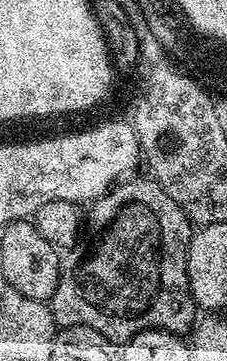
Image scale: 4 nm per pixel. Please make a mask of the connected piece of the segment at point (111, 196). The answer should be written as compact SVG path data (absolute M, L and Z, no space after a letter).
M133 176L128 180L118 182L112 190L107 191L103 197L88 207L87 230L89 226L89 239L86 242L85 239L78 241L77 245L68 251L67 261L61 267L59 284L51 299L53 320L58 327L86 326L95 332L99 332L104 338L110 338L112 342L124 344L144 330L167 330L171 334L181 336L186 333L184 330L189 325L188 330L194 325L195 319L193 320L193 317L199 314L199 307L193 300L193 293L189 290L189 277L187 276L187 252L189 251L189 242L195 233L194 227L186 214L179 208L179 204L175 204L175 200L171 200L171 196L167 196L167 192L163 192L163 188L159 188L159 184L153 181L152 177L137 177Z

